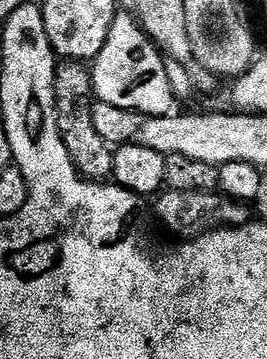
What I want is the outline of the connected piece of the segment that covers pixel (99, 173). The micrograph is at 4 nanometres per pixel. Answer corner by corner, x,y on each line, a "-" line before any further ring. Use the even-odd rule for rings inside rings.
62,61
55,76
59,136
63,136
63,144
81,177
90,182
105,182
113,176
113,150
103,140
103,136
95,132
95,124
91,124
91,108
94,101
90,67
83,62

